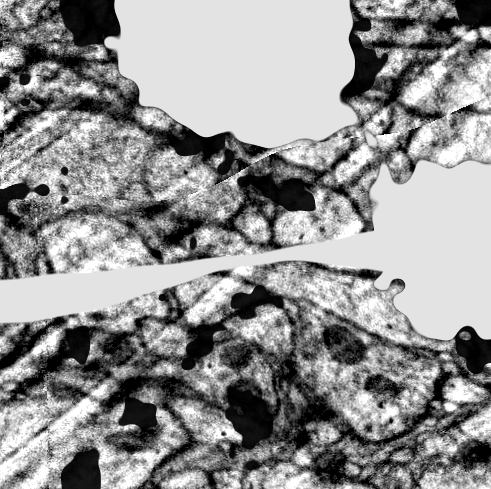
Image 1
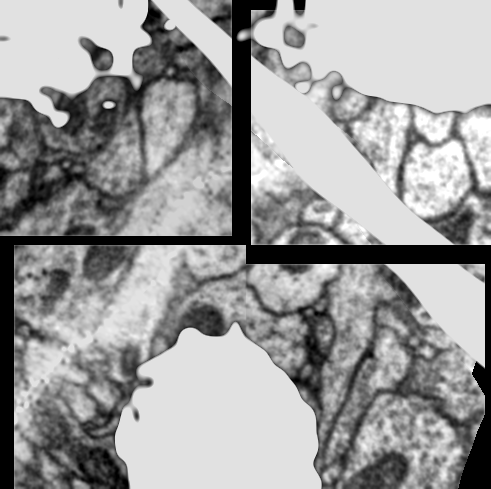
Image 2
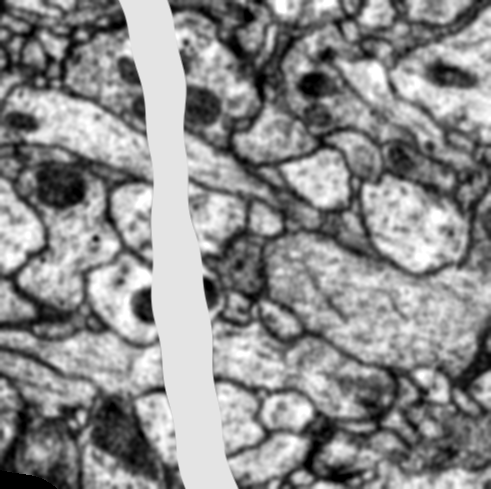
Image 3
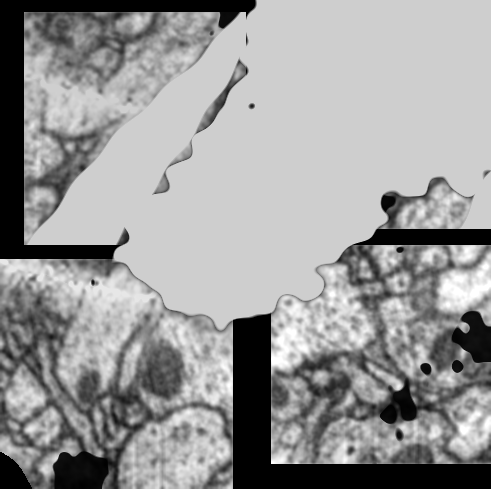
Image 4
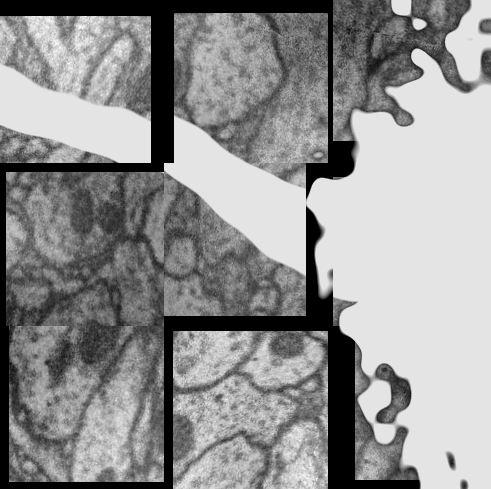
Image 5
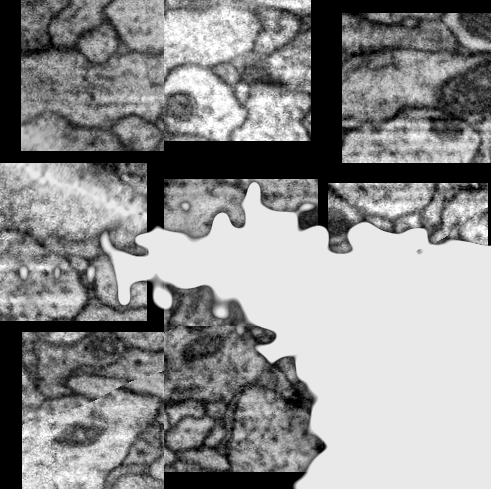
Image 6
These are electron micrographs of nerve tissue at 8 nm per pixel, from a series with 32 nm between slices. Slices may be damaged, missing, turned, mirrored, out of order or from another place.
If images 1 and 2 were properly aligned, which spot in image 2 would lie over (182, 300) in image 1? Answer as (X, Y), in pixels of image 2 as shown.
(177, 85)

